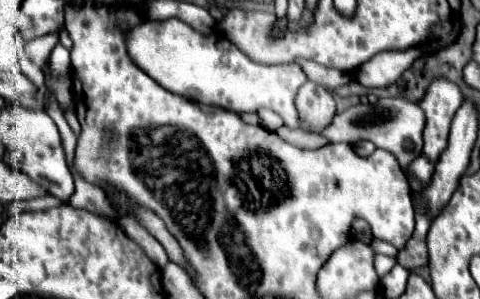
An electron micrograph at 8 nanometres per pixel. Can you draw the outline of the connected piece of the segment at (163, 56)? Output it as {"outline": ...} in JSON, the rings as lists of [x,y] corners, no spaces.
{"outline":[[[181,19],[145,21],[137,25],[129,33],[127,47],[137,67],[171,93],[235,113],[259,111],[267,107],[279,113],[285,119],[285,125],[301,127],[295,115],[295,93],[303,83],[307,83],[307,75],[297,63],[253,63],[227,37],[223,39],[219,35],[203,35]]]}

